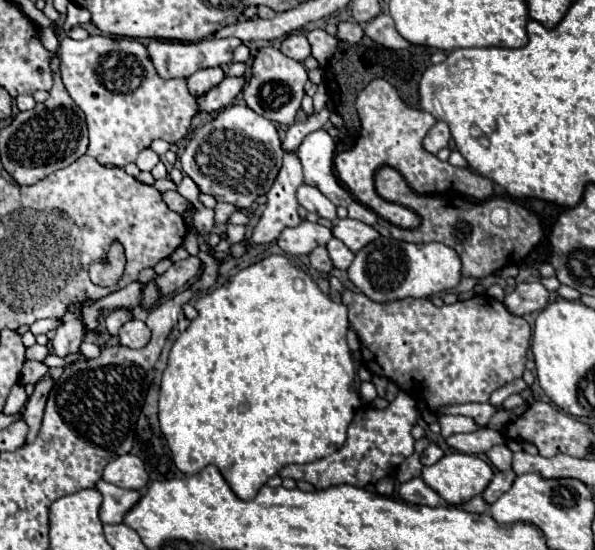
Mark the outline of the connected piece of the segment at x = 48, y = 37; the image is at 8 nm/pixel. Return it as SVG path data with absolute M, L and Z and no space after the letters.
M41 29L41 43L43 43L43 47L45 49L49 49L51 53L55 53L55 57L53 57L53 61L51 61L51 65L59 65L59 59L57 59L57 47L59 47L59 39L57 39L57 35L53 33L53 29Z

